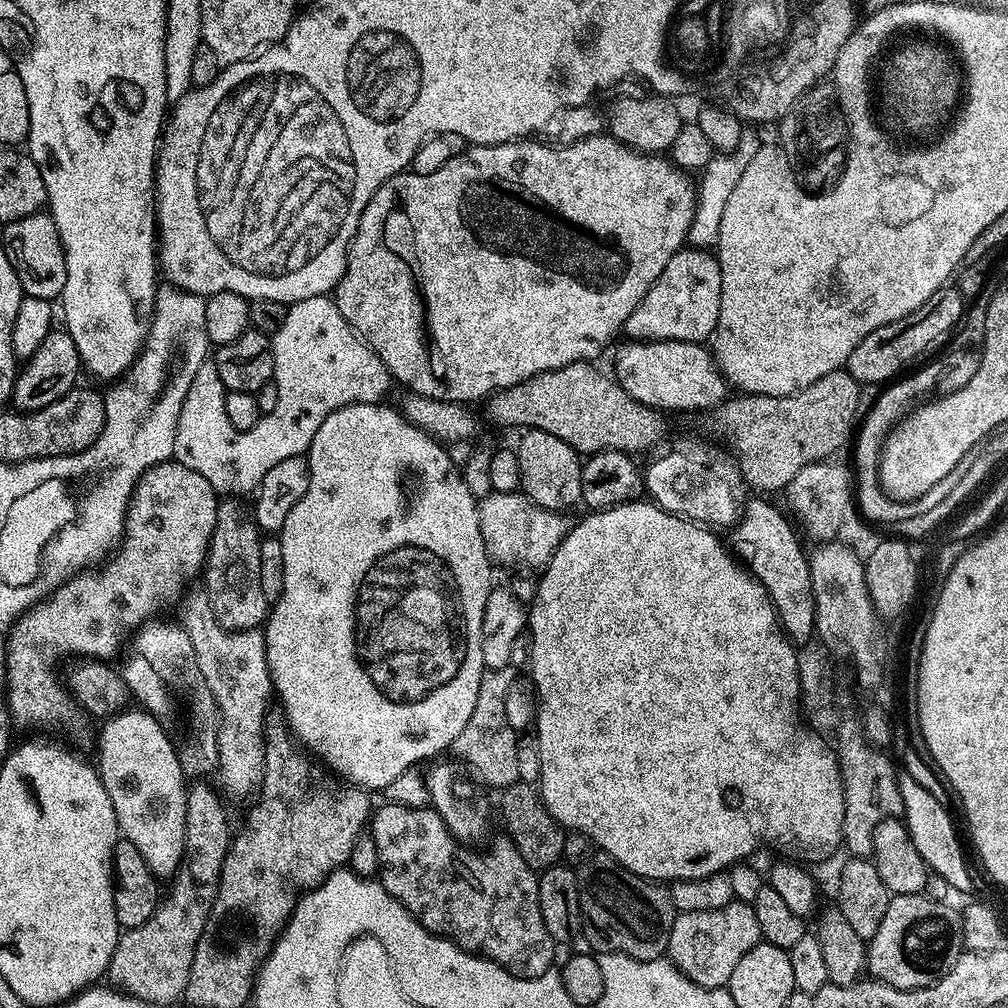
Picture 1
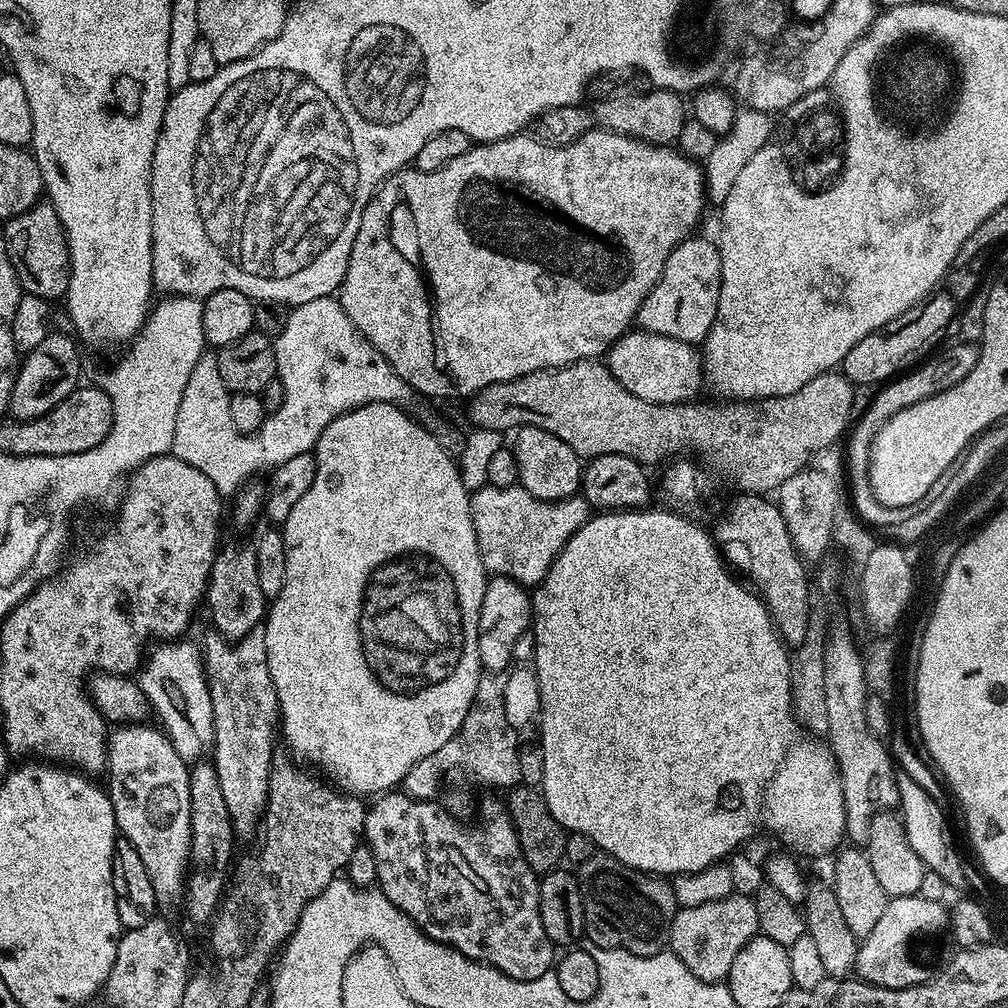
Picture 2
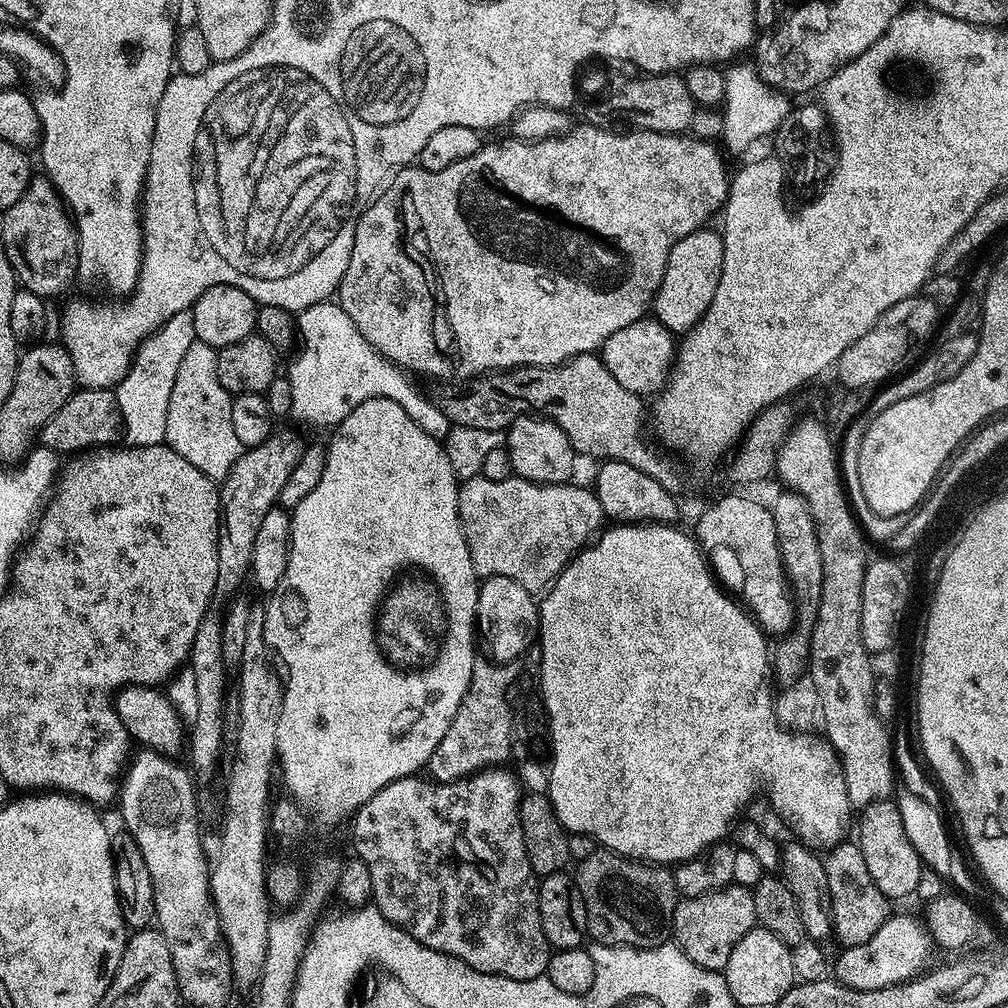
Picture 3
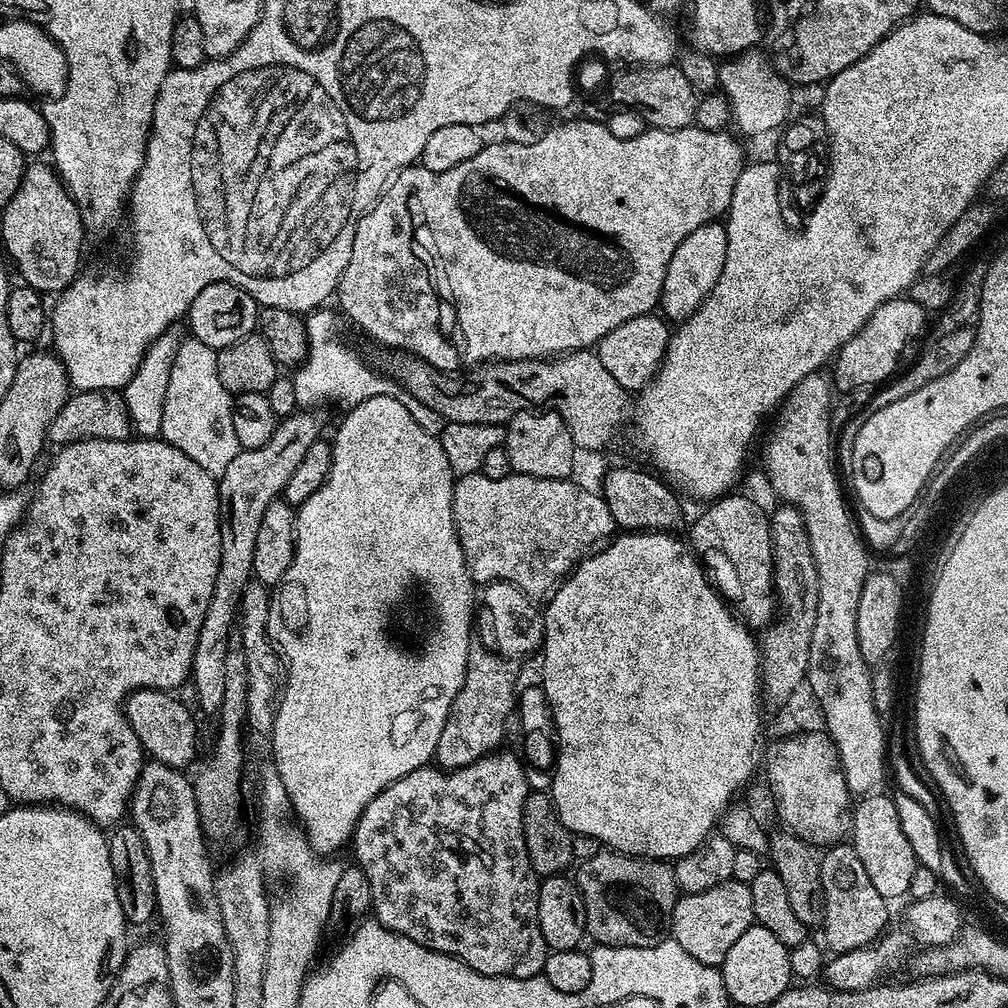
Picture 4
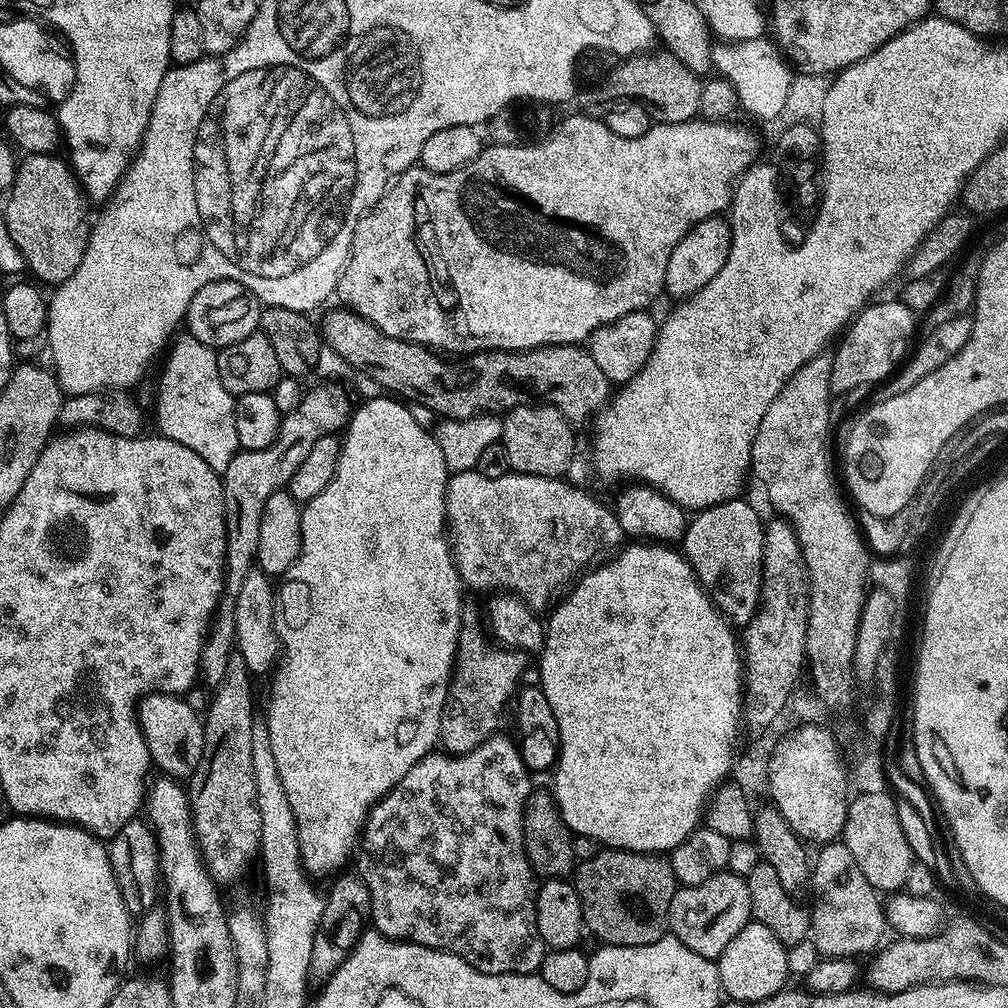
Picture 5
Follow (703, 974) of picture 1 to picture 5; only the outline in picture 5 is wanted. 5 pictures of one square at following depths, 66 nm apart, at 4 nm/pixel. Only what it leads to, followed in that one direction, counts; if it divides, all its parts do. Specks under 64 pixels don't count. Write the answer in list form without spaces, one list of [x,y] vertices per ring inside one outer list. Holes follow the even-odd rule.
[[[727,870],[706,878],[706,882],[701,884],[686,884],[677,887],[668,911],[668,927],[671,935],[677,936],[683,944],[690,946],[690,950],[694,950],[694,954],[702,954],[702,958],[707,960],[719,958],[722,950],[730,946],[730,938],[734,938],[734,934],[738,934],[738,930],[745,928],[752,919],[752,903],[747,879],[735,876],[733,872]]]

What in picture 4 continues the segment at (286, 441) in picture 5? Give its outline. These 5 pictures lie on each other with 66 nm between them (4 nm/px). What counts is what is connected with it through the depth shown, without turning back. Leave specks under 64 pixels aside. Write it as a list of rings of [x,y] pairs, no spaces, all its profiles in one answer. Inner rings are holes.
[[[297,410],[291,416],[283,417],[266,446],[241,450],[218,478],[222,558],[218,566],[218,582],[214,584],[206,618],[202,618],[202,630],[198,630],[190,677],[190,685],[196,691],[195,707],[200,707],[209,718],[215,717],[222,706],[222,693],[226,690],[228,639],[238,622],[242,594],[253,579],[254,546],[258,546],[258,526],[262,526],[262,514],[266,514],[266,506],[283,493],[286,482],[290,482],[290,474],[294,474],[306,450],[310,450],[321,435],[314,413],[312,410]]]

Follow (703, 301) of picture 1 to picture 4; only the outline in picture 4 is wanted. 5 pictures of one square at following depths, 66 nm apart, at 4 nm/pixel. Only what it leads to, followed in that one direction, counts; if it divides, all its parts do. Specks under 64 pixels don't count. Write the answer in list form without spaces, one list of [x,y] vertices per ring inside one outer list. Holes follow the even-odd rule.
[[[720,222],[698,226],[698,230],[686,234],[686,238],[682,238],[678,250],[674,250],[674,254],[670,258],[670,266],[666,266],[664,288],[660,292],[659,307],[664,308],[663,315],[669,321],[679,322],[697,312],[700,303],[710,294],[710,290],[714,290],[714,286],[726,266],[727,249],[728,229]]]

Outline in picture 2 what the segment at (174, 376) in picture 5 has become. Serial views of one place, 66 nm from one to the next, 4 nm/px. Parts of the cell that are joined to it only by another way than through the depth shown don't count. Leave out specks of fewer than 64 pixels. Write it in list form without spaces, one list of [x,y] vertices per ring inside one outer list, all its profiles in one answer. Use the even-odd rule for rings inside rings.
[[[215,355],[200,356],[194,366],[194,374],[190,374],[190,382],[186,382],[186,390],[182,390],[182,402],[178,406],[178,418],[174,422],[174,442],[171,455],[177,456],[182,462],[190,462],[190,466],[194,466],[194,470],[202,470],[202,474],[206,474],[206,478],[210,478],[210,482],[214,482],[221,497],[232,498],[255,477],[252,476],[255,472],[260,472],[263,468],[271,470],[278,463],[278,456],[272,453],[271,446],[266,441],[259,440],[260,438],[256,434],[247,436],[234,430],[234,426],[230,422],[230,393],[218,374],[218,362]]]

